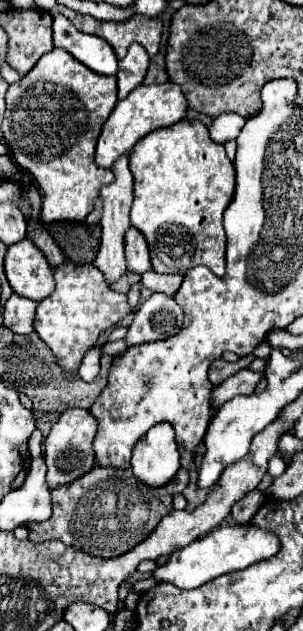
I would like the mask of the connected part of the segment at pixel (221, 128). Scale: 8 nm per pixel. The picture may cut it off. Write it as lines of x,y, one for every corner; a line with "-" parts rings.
226,112
218,118
212,120
212,126
210,126
210,138
218,144
226,144
228,140
236,140
242,126
244,126
246,118
242,118
240,114
232,114
232,112

